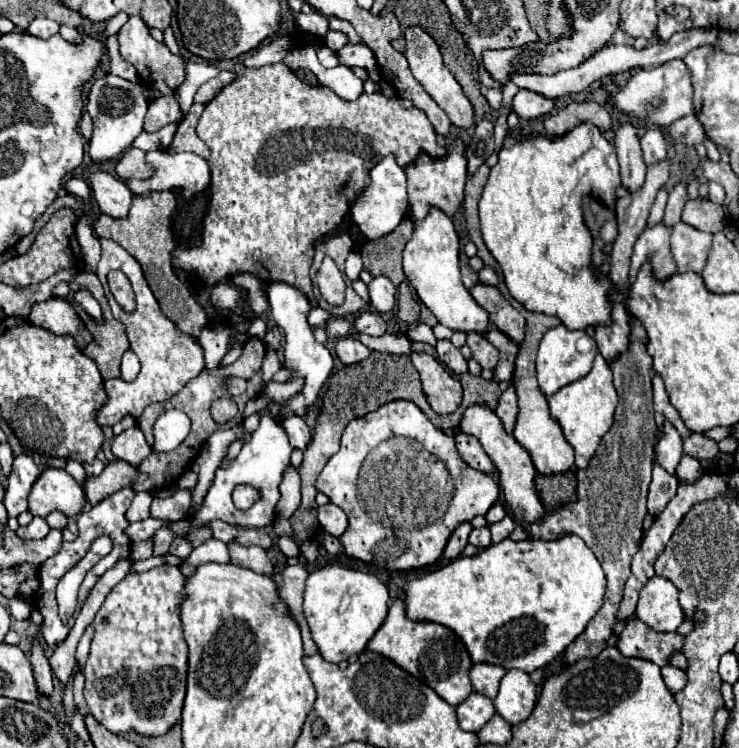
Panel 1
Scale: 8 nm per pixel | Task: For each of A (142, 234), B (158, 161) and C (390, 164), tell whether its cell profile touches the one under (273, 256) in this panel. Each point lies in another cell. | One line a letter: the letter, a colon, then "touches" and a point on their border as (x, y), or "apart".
A: touches (171, 259)
B: touches (209, 173)
C: touches (370, 178)

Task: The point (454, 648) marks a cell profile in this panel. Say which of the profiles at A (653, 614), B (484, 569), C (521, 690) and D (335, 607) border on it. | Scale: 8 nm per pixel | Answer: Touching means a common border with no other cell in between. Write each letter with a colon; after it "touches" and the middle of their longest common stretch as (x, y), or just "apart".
A: apart
B: touches (440, 624)
C: apart
D: touches (379, 626)

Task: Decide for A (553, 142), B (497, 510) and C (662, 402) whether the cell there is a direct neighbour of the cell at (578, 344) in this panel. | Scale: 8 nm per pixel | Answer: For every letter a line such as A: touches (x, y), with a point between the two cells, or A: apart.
A: touches (572, 330)
B: apart
C: apart

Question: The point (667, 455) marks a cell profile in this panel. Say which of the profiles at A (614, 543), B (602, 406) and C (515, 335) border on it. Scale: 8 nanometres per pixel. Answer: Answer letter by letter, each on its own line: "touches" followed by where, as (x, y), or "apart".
A: touches (654, 447)
B: apart
C: apart

